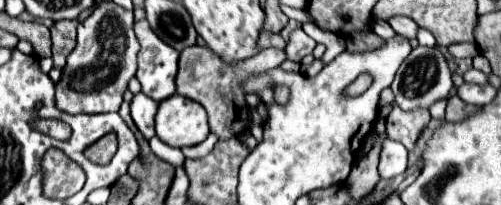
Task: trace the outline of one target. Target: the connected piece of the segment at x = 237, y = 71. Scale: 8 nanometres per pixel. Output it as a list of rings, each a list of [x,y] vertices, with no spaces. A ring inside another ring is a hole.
[[[192,45],[186,47],[180,53],[180,61],[178,61],[178,77],[176,77],[176,93],[184,95],[192,101],[198,101],[206,113],[208,113],[208,123],[212,127],[212,133],[220,139],[232,139],[236,137],[236,123],[238,123],[238,135],[246,129],[252,129],[254,137],[260,141],[262,139],[262,127],[252,123],[250,119],[250,107],[246,103],[246,91],[242,87],[242,83],[246,79],[250,79],[252,75],[260,75],[266,73],[268,69],[278,67],[282,61],[286,59],[284,51],[278,49],[264,49],[258,55],[246,59],[246,61],[238,61],[238,63],[226,63],[222,61],[212,49],[208,47],[200,47],[200,45]]]

